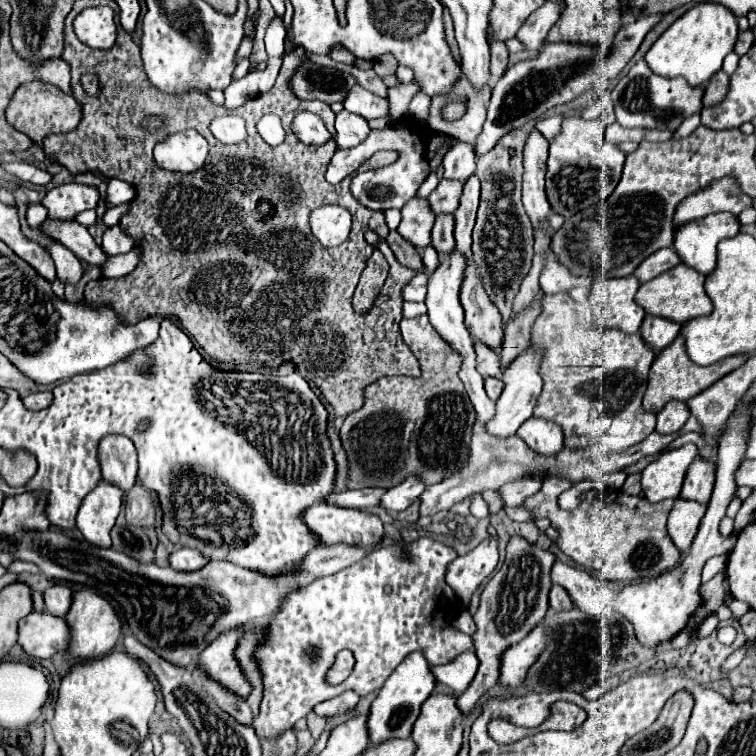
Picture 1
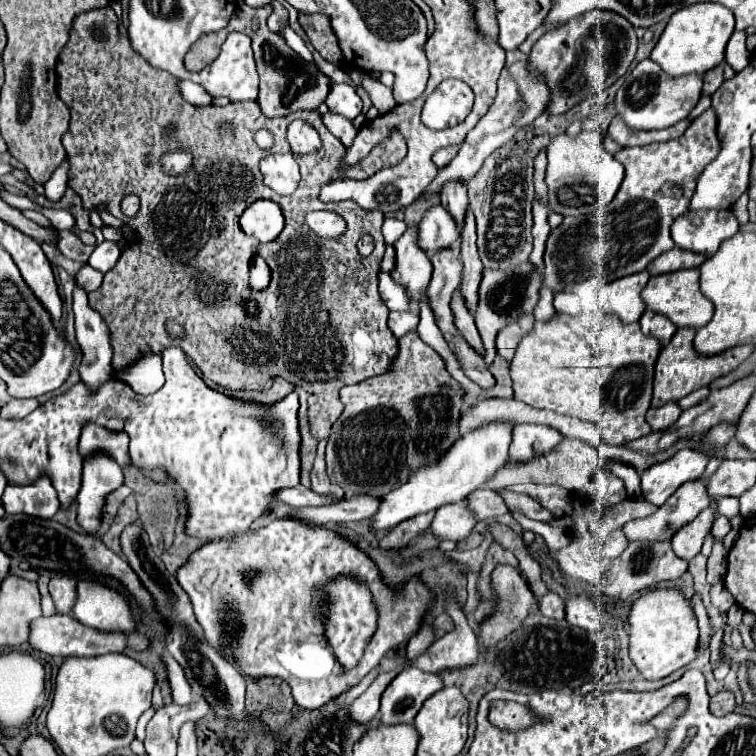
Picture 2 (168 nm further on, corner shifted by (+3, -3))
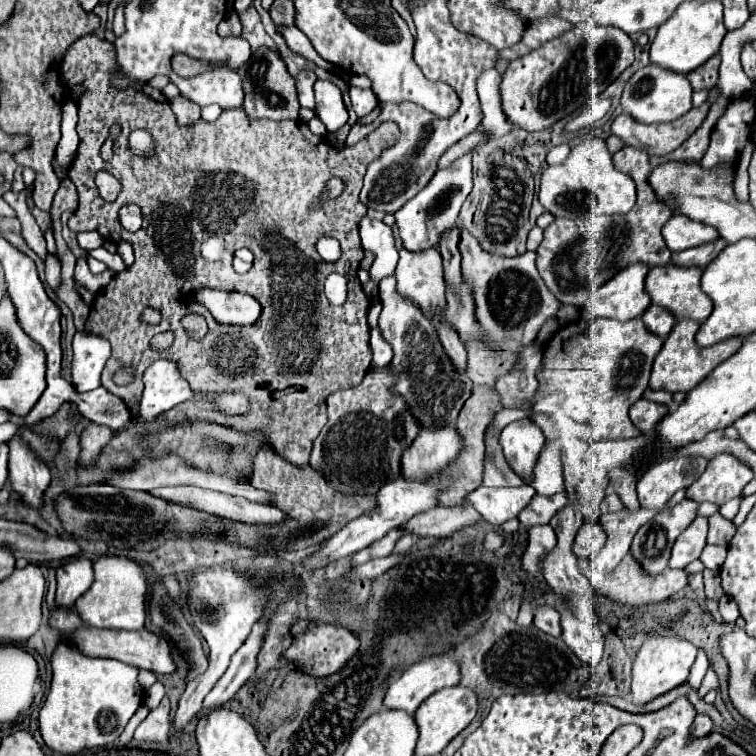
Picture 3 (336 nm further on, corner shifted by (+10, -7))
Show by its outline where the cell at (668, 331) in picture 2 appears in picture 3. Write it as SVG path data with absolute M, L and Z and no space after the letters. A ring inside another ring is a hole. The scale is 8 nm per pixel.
M650 305L650 307L644 311L642 321L646 323L648 331L652 331L654 335L658 335L660 339L666 339L668 333L670 333L670 329L672 329L674 323L676 323L676 319L674 319L666 309L662 309L662 307L658 307L658 305Z

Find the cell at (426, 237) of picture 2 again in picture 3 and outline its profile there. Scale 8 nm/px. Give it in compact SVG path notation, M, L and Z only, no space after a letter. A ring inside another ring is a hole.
M400 251L394 275L398 291L414 299L428 315L446 305L442 257L438 251Z

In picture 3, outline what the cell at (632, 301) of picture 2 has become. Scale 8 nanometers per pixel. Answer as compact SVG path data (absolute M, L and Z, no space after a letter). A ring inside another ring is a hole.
M634 263L604 283L596 293L594 313L618 321L640 317L650 305L650 297L644 293L644 277L648 269L650 267L644 263Z

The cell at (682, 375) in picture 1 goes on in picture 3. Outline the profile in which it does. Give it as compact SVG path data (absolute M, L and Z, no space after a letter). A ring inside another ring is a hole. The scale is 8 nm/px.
M678 321L674 325L674 329L670 331L668 339L664 341L664 347L660 349L660 353L656 355L656 361L652 365L652 375L650 375L650 389L654 391L670 391L670 393L678 393L678 391L690 391L694 389L702 379L706 379L714 367L718 367L720 363L724 363L726 359L730 359L734 355L734 351L738 351L738 347L734 345L734 339L726 339L726 343L716 343L714 347L698 347L696 345L695 336L700 324L695 321Z

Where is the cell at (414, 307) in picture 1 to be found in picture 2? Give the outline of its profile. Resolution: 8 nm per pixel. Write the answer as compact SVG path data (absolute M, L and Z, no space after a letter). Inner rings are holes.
M391 311L389 321L387 321L389 329L393 331L393 335L397 339L401 339L403 335L415 331L417 323L419 323L419 317L413 311Z

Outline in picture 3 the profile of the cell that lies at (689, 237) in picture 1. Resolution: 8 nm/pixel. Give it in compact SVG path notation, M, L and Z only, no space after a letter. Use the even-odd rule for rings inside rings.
M672 215L662 227L662 237L672 253L692 249L718 239L718 231L706 223L694 221L686 215Z

